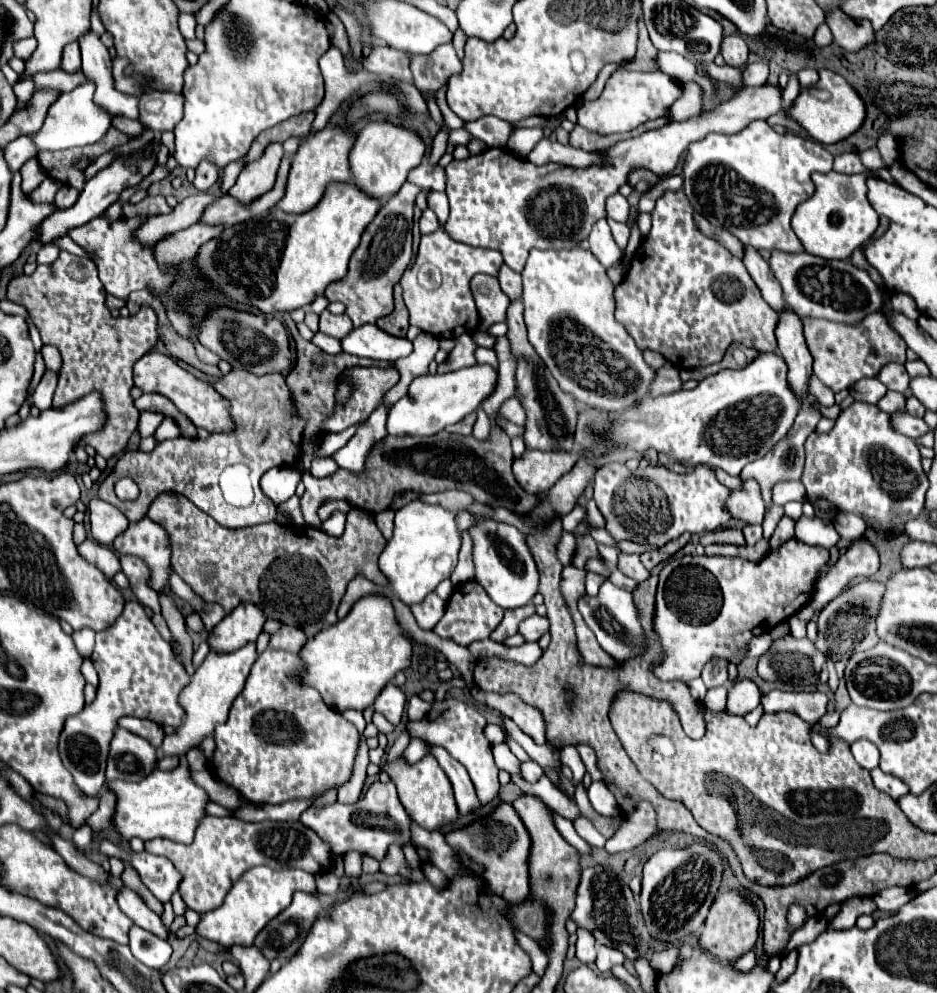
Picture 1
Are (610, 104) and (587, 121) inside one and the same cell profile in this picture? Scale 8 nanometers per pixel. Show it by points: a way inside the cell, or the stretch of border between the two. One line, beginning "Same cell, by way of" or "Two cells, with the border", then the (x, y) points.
Same cell, by way of (587, 120)

